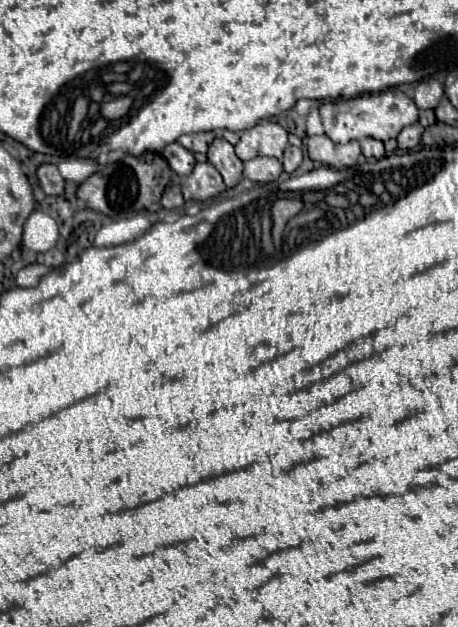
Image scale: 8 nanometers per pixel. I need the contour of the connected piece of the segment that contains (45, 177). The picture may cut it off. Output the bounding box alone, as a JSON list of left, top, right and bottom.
[37,163,63,195]

